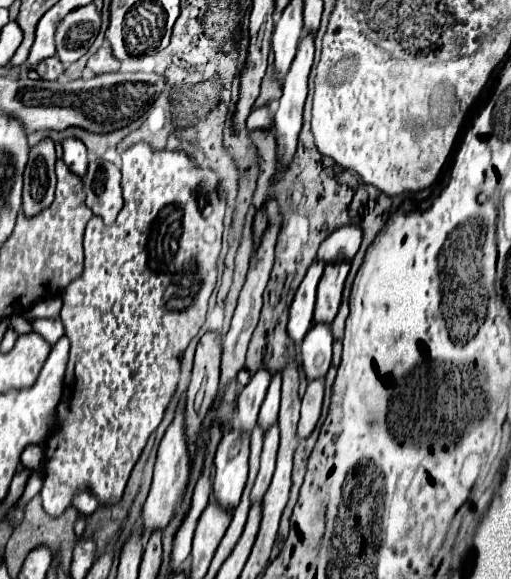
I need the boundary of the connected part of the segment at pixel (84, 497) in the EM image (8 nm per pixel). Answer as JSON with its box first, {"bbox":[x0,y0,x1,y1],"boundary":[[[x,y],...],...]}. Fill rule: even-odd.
{"bbox":[72,491,99,515],"boundary":[[[78,491],[72,501],[72,506],[84,515],[93,514],[99,507],[97,499],[87,491]]]}

